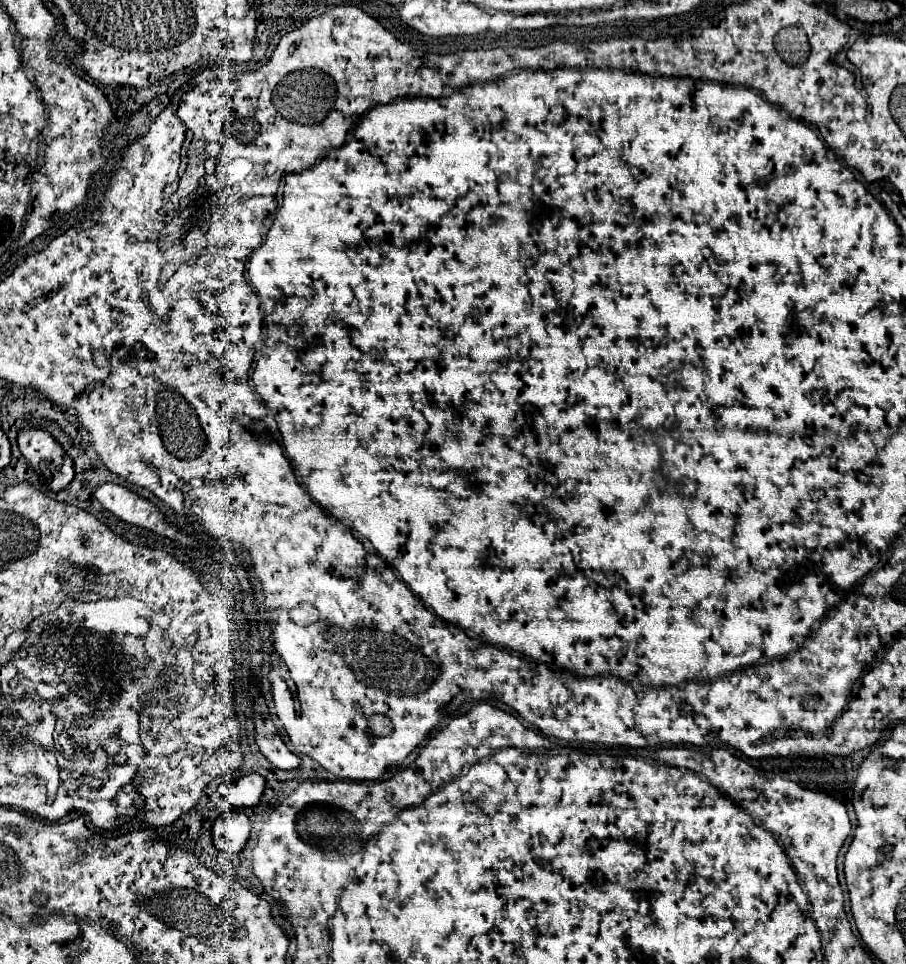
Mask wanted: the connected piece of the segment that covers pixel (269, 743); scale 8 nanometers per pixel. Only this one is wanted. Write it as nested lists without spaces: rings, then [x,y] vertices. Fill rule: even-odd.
[[[259,719],[255,725],[255,739],[257,745],[261,749],[261,753],[277,767],[277,769],[297,769],[301,759],[289,751],[289,747],[281,741],[277,727],[273,725],[273,721],[267,719]]]

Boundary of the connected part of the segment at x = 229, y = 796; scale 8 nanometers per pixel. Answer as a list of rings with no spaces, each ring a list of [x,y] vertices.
[[[249,773],[245,777],[237,779],[237,781],[221,785],[217,791],[235,809],[243,809],[243,807],[255,807],[255,805],[259,805],[263,789],[265,789],[265,777],[261,777],[257,773]]]

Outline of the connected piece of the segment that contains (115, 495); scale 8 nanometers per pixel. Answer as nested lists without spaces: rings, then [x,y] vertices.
[[[103,483],[95,497],[103,503],[103,507],[115,513],[119,519],[131,525],[139,525],[145,529],[153,529],[157,521],[163,519],[163,513],[147,499],[139,497],[131,489],[125,489],[115,483]]]

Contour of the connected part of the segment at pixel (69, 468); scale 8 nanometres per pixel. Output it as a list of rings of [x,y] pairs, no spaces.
[[[25,427],[17,435],[17,443],[27,463],[35,471],[47,473],[51,491],[57,493],[73,481],[73,459],[67,457],[63,447],[53,439],[51,433],[47,433],[45,429]]]

